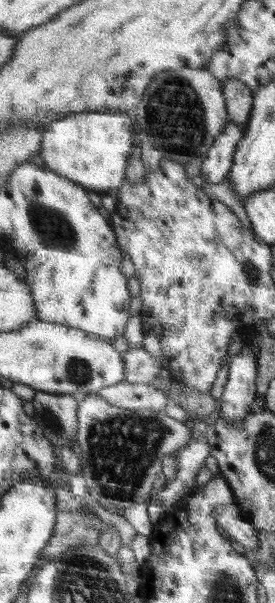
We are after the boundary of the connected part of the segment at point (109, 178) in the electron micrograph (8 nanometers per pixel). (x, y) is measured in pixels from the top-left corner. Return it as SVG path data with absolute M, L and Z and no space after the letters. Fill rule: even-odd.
M81 112L66 115L64 119L54 121L44 130L44 139L41 141L40 157L44 159L44 167L78 182L96 193L113 193L124 185L125 171L130 152L133 150L135 140L134 127L136 121L132 112Z

